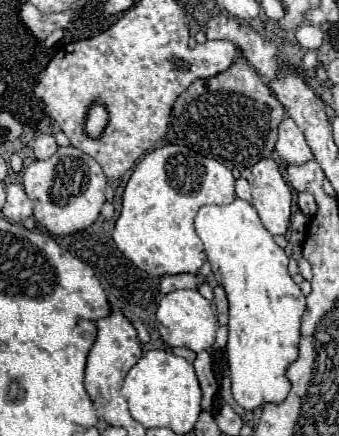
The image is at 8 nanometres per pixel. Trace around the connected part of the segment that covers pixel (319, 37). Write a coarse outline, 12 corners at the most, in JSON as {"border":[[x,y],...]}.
{"border":[[301,24],[295,38],[307,50],[323,44],[323,32],[313,24]]}

